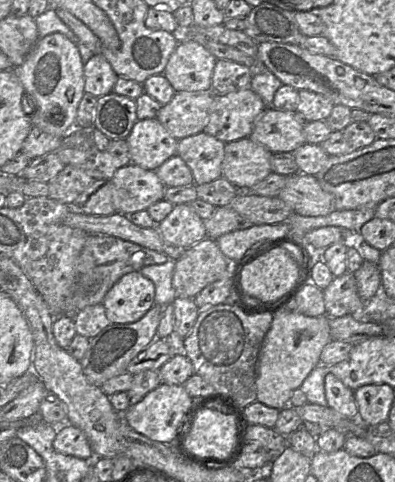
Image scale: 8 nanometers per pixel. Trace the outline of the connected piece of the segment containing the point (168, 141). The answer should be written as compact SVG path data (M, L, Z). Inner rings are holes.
M157 118L137 120L126 141L130 162L146 170L155 171L170 157L177 155L178 140L169 133Z

